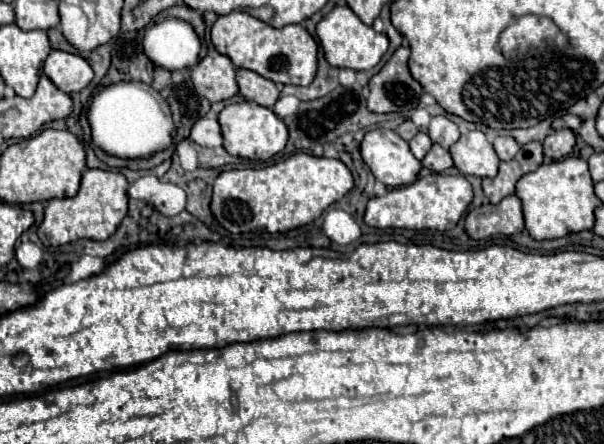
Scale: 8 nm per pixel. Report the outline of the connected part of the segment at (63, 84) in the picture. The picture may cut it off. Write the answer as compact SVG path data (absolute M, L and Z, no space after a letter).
M61 50L49 52L43 72L59 90L67 94L83 90L93 80L93 70L85 58Z

